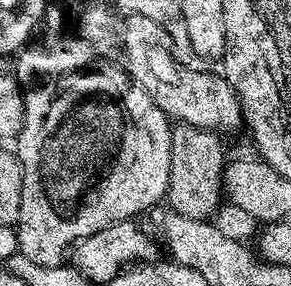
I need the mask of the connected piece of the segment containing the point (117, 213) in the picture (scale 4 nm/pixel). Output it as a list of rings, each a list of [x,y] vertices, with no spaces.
[[[71,36],[71,38],[58,38],[55,42],[46,42],[43,46],[34,46],[30,44],[17,55],[18,70],[16,77],[18,85],[22,87],[22,99],[24,100],[24,120],[20,132],[16,136],[16,153],[20,160],[20,168],[24,176],[24,184],[20,192],[20,216],[16,223],[18,231],[18,253],[28,256],[32,264],[41,266],[60,266],[63,265],[65,256],[68,251],[83,238],[92,236],[104,228],[108,228],[117,222],[128,222],[137,219],[137,214],[144,210],[153,211],[167,197],[169,188],[169,164],[172,160],[172,148],[170,147],[170,132],[172,129],[171,119],[136,84],[126,75],[116,64],[112,64],[104,56],[100,56],[87,44],[83,38]]]

